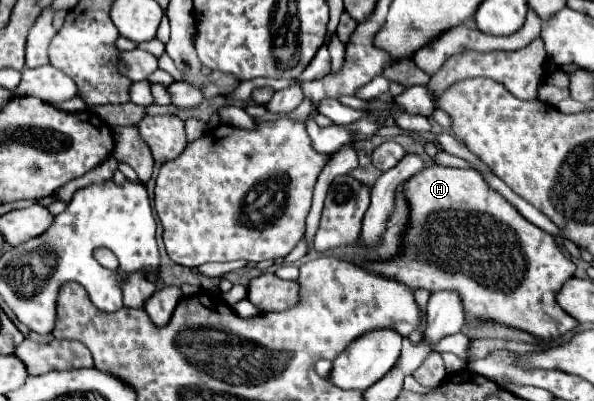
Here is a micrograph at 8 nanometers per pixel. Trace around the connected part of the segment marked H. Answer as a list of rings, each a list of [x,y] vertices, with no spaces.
[[[433,164],[405,184],[405,196],[411,204],[411,228],[405,236],[405,252],[401,258],[371,264],[371,272],[395,278],[409,288],[421,286],[431,292],[439,292],[443,288],[459,290],[471,324],[499,322],[535,334],[543,342],[577,328],[577,320],[571,318],[555,300],[557,290],[575,276],[575,264],[561,252],[551,234],[525,220],[511,202],[483,180],[479,172]]]

